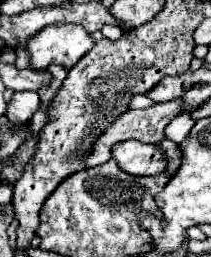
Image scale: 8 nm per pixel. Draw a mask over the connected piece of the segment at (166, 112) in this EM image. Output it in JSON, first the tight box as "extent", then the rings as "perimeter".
{"extent":[85,98,185,166],"perimeter":[[[183,98],[179,100],[173,100],[173,102],[165,102],[165,104],[155,104],[151,108],[145,108],[145,110],[127,110],[125,114],[121,114],[113,124],[111,128],[105,130],[105,134],[95,142],[95,150],[93,154],[85,160],[87,166],[99,166],[99,164],[105,164],[107,160],[111,160],[111,150],[117,142],[125,142],[125,140],[139,140],[139,142],[145,142],[145,144],[157,144],[161,140],[165,140],[165,126],[179,114],[185,112],[185,104],[183,104]]]}

